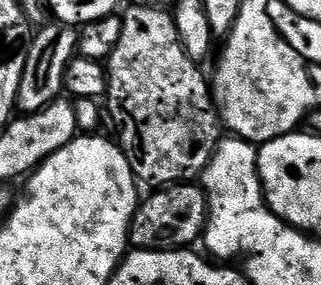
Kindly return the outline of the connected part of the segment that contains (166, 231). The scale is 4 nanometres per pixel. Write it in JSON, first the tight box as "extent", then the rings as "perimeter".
{"extent":[130,183,207,249],"perimeter":[[[184,183],[182,185],[169,185],[160,188],[152,197],[144,196],[139,203],[139,210],[135,212],[135,218],[131,224],[131,240],[130,244],[134,246],[135,249],[186,249],[188,247],[194,246],[194,241],[198,242],[203,236],[203,231],[207,227],[207,195],[203,192],[202,188],[195,183]]]}

